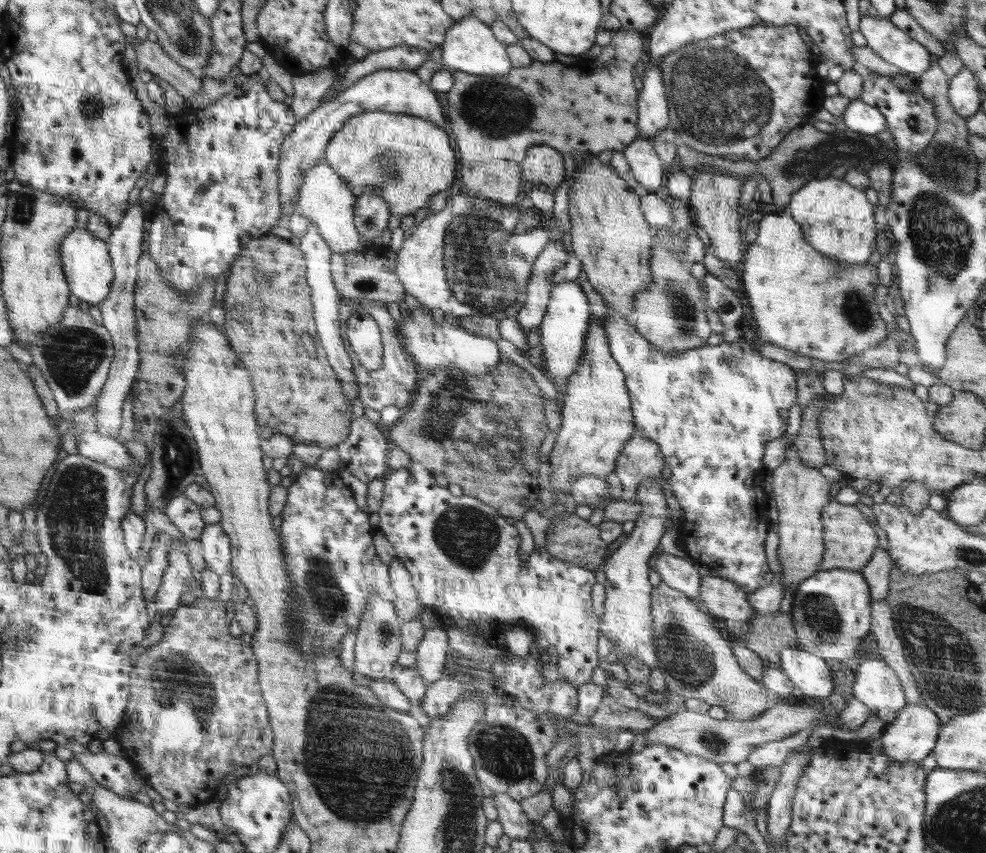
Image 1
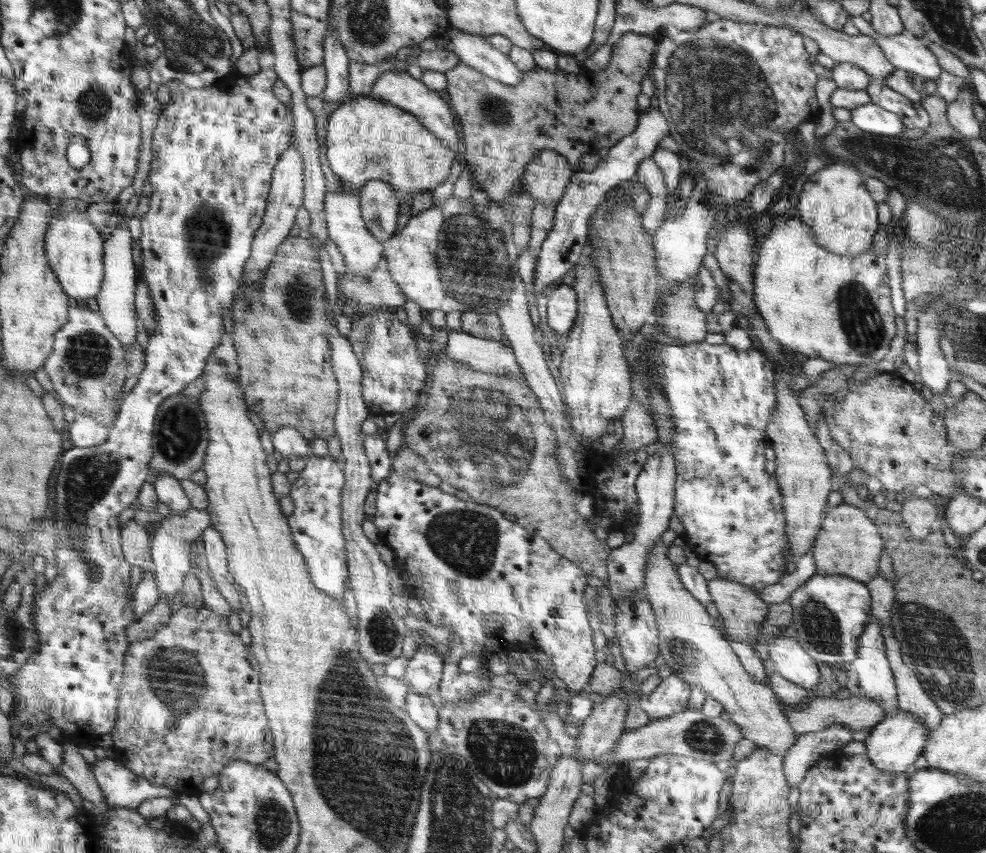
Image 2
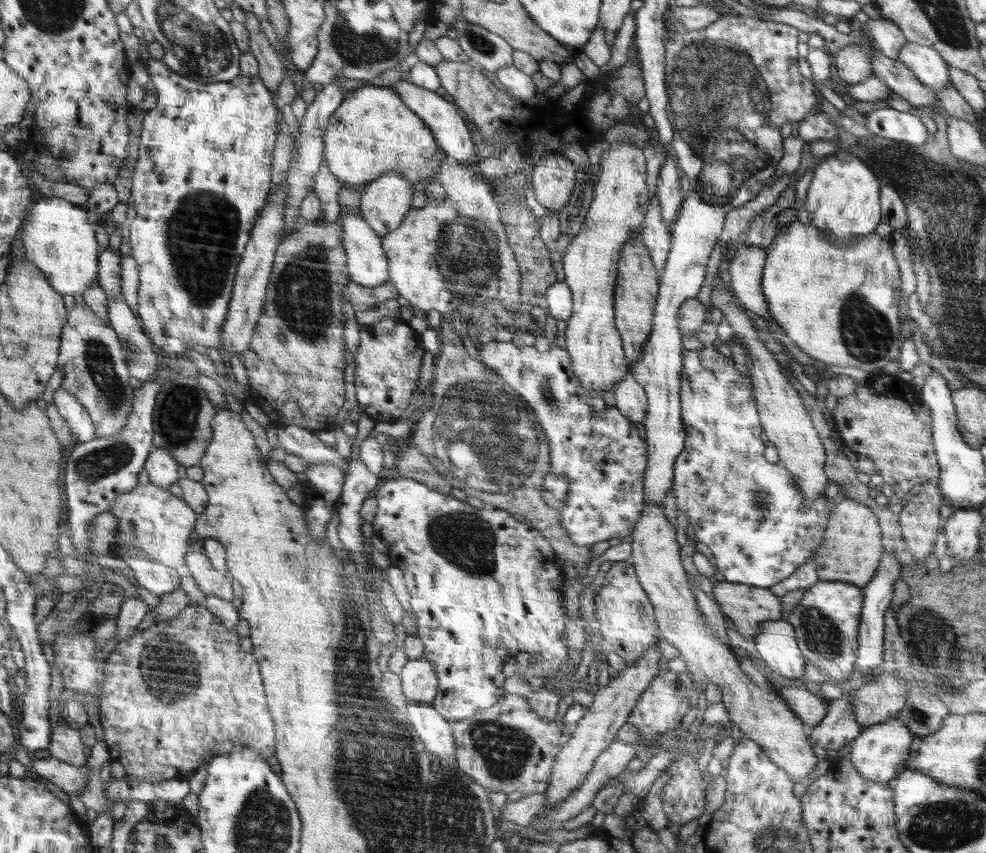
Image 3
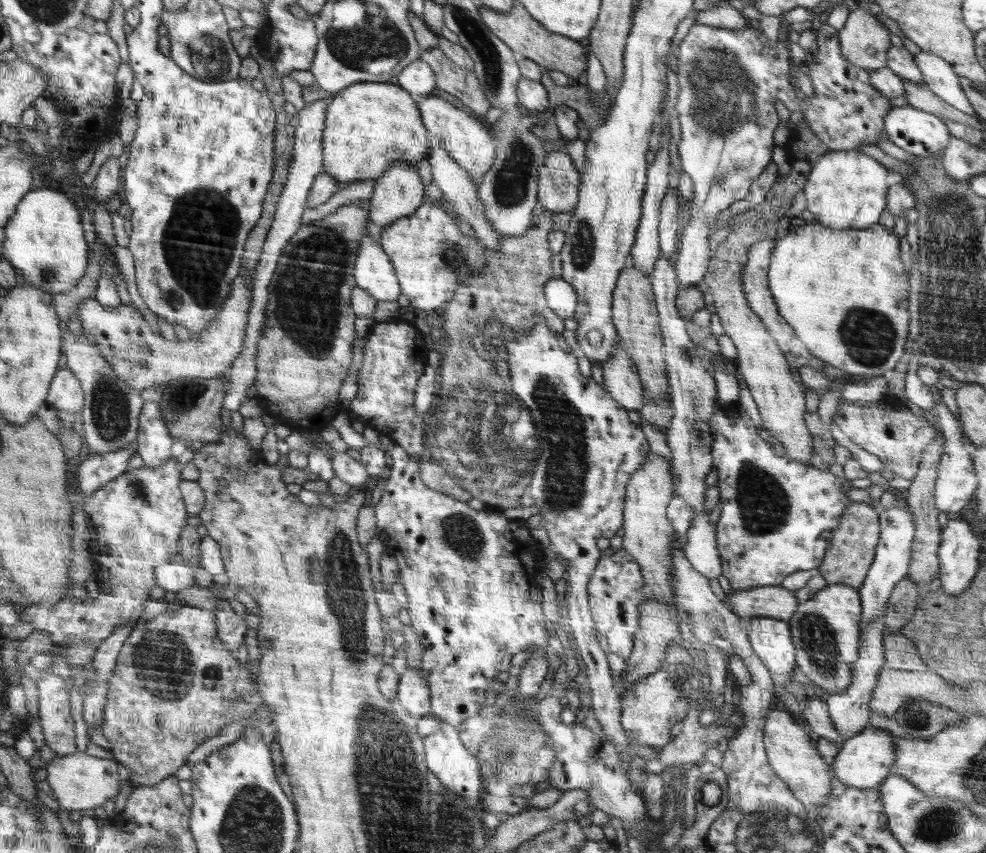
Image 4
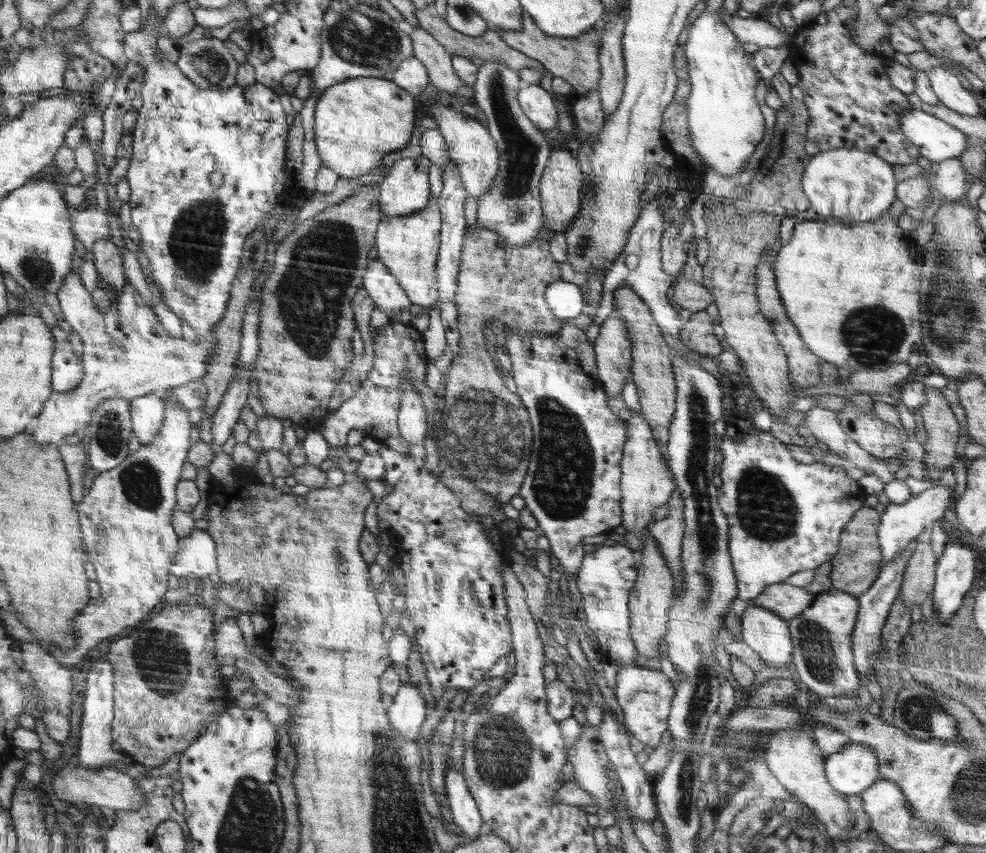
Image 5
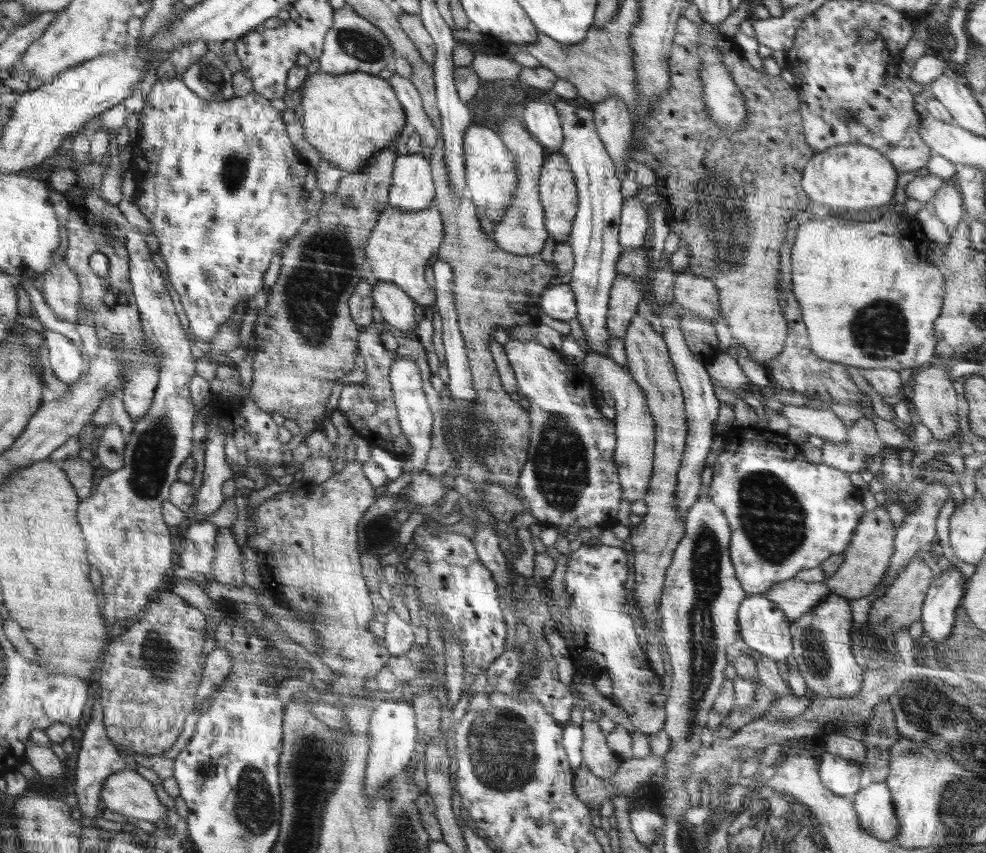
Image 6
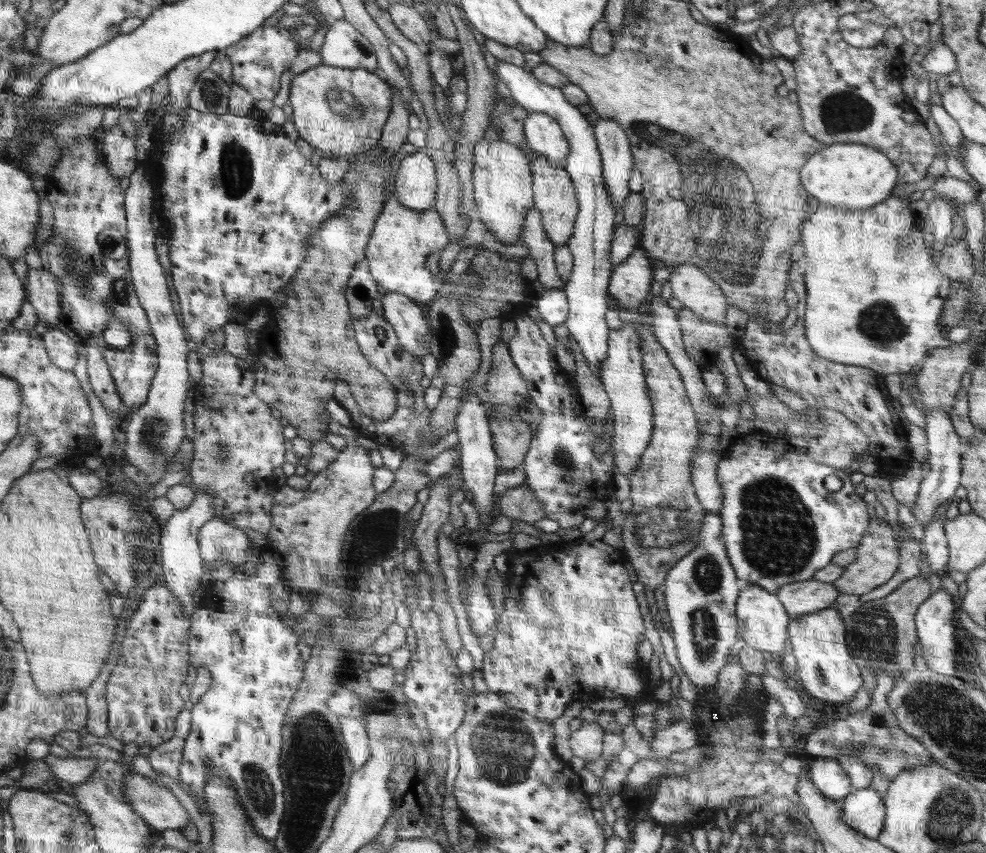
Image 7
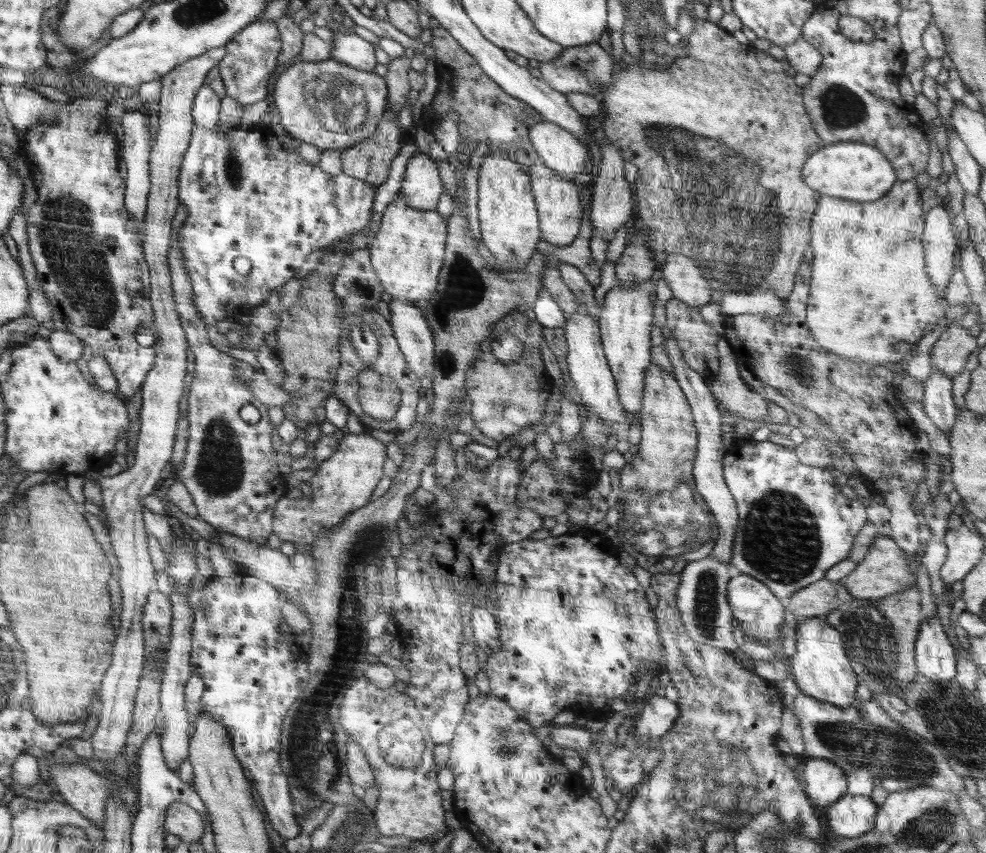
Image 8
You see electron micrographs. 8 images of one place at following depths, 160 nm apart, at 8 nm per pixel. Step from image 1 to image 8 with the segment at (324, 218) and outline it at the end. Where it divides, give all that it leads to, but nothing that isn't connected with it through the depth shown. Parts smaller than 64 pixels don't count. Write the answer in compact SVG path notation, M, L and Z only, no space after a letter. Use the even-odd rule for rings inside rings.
M394 298L389 303L389 307L393 335L396 337L399 349L405 356L408 367L420 378L427 375L433 379L436 341L433 339L432 331L429 327L429 321L424 315L424 312L421 308L418 308L418 304L416 303L405 302Z

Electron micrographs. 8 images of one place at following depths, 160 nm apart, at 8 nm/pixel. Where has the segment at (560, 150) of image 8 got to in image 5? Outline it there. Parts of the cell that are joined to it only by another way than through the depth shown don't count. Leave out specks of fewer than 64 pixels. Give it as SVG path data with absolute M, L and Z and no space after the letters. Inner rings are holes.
M540 85L522 86L517 100L524 115L534 124L534 128L542 133L558 128L558 109L551 95Z

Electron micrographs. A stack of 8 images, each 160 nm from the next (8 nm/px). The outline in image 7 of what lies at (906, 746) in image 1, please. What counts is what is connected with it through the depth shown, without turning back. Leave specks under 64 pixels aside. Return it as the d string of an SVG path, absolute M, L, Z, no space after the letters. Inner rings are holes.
M814 758L807 764L806 770L814 786L826 798L842 799L853 791L850 777L837 759Z

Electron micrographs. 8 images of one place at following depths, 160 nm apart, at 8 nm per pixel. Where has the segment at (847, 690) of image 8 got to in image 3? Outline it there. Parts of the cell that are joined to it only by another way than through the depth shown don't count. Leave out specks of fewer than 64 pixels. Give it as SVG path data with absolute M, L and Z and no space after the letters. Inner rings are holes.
M819 581L804 592L804 598L792 610L786 619L795 631L795 638L801 653L804 655L806 665L813 664L816 668L836 682L849 679L855 667L858 650L858 626L860 625L862 602L862 589L854 584L842 581Z

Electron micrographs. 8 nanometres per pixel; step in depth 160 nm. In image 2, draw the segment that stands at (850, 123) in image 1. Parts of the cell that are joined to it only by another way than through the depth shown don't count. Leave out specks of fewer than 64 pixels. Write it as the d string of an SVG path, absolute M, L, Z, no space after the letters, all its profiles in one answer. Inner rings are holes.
M873 103L858 106L858 108L852 109L851 112L852 124L869 133L896 137L906 130L898 116L884 111Z

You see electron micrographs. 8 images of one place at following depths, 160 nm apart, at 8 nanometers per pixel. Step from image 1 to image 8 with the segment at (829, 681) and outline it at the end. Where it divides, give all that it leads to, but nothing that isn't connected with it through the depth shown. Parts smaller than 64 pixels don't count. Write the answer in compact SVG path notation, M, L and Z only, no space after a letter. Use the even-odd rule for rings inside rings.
M744 574L730 578L726 590L726 598L733 618L743 624L746 635L754 640L775 643L776 631L788 618L785 601L776 598L760 580Z

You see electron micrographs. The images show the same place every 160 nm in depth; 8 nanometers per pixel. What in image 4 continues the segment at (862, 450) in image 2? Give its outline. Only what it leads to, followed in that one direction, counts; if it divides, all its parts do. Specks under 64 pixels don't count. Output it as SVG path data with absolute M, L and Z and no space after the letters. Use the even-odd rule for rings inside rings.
M890 394L876 402L842 402L834 413L833 421L854 444L881 458L886 469L906 480L916 476L925 448L937 436L937 429L926 417L916 417L903 401Z

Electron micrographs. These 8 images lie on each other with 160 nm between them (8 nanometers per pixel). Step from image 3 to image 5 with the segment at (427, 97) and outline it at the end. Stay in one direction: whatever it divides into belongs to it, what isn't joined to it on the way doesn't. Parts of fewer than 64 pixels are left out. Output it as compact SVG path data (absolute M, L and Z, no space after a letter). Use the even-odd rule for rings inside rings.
M432 104L428 110L428 117L436 121L438 130L445 139L449 159L457 164L467 196L474 198L482 196L492 186L498 172L498 162L500 162L498 149L488 130L480 122L476 122L476 119L470 120L444 104Z

